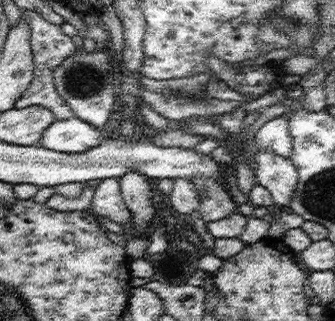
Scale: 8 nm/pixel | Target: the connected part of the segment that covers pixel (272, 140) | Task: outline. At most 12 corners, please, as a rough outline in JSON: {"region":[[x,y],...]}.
{"region":[[273,114],[255,135],[258,150],[291,157],[289,119]]}

